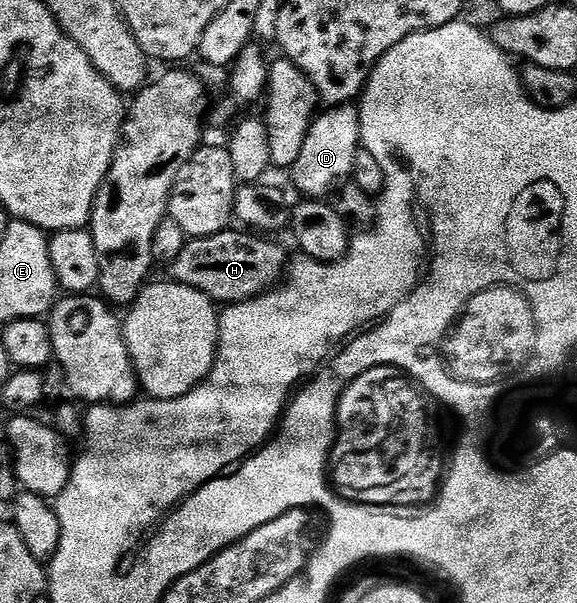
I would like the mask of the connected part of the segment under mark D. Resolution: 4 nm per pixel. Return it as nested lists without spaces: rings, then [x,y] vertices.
[[[354,104],[324,108],[311,122],[305,135],[305,144],[301,147],[301,155],[297,155],[297,163],[289,170],[292,183],[307,199],[323,199],[334,194],[336,188],[351,177],[353,159],[357,157],[362,140],[361,119]]]

